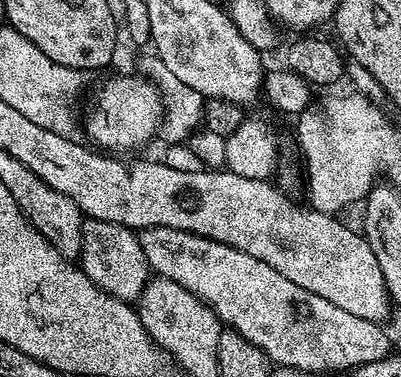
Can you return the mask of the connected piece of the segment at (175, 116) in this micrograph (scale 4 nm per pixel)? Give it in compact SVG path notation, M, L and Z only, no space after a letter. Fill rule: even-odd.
M148 54L144 57L138 64L137 71L147 79L151 80L155 86L160 89L160 93L163 96L164 104L164 114L163 122L160 125L159 130L159 139L164 140L168 144L176 144L170 147L166 156L164 156L164 163L168 166L174 168L174 170L185 171L186 173L198 173L203 171L203 168L206 167L210 170L221 169L224 165L226 158L226 138L219 136L215 132L210 132L205 128L200 128L205 117L205 107L206 107L206 98L201 95L200 92L190 89L190 86L186 86L182 82L178 81L178 78L175 77L169 69L167 69L166 64L162 62L161 59L158 59L155 54ZM191 134L188 140L188 147L180 144L182 143L189 135Z

